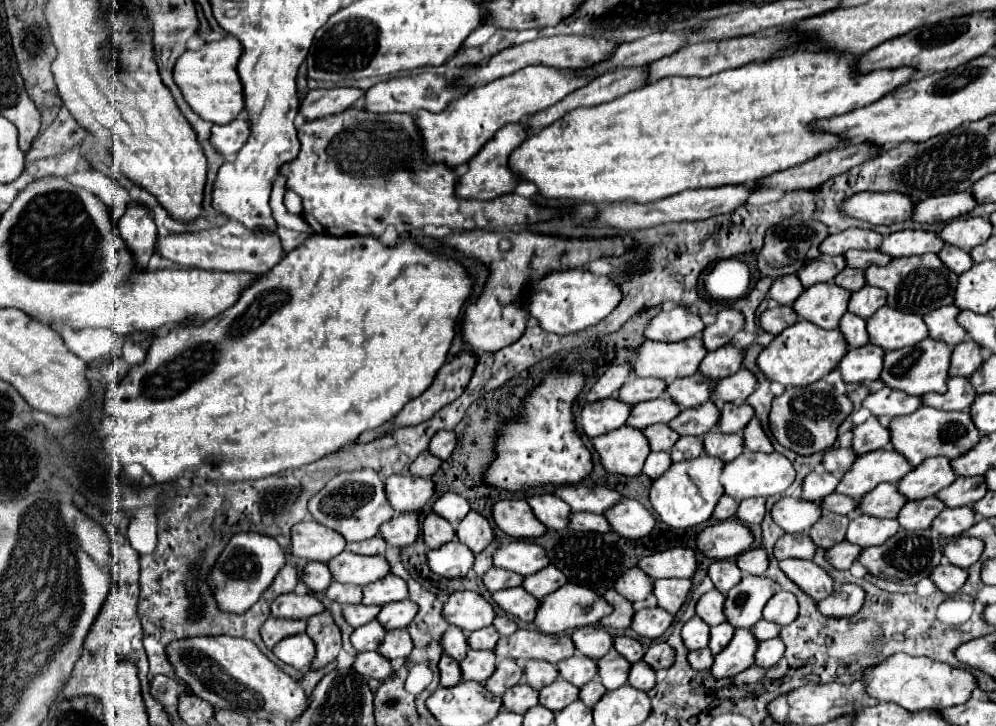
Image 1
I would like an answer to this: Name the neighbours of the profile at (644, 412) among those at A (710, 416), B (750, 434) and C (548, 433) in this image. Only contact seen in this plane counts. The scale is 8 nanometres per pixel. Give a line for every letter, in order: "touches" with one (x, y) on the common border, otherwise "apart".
A: touches (675, 417)
B: apart
C: apart

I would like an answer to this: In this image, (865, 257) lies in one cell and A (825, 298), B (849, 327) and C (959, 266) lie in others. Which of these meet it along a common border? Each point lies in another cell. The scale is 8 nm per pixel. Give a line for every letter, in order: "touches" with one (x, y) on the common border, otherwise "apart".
A: apart
B: apart
C: apart

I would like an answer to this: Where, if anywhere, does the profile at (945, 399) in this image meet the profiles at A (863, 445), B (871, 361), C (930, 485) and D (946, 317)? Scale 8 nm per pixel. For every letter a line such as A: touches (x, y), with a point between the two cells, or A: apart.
A: apart
B: apart
C: apart
D: apart

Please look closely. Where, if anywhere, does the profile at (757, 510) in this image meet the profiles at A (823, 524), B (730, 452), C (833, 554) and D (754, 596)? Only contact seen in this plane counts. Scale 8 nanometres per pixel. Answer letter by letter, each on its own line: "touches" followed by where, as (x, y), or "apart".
A: apart
B: apart
C: apart
D: apart

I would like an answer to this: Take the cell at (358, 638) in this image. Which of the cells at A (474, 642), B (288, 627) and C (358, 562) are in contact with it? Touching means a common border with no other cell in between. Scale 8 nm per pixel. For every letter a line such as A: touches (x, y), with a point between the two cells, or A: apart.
A: apart
B: apart
C: apart

